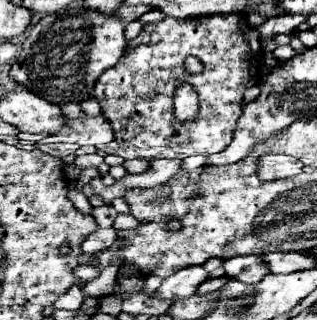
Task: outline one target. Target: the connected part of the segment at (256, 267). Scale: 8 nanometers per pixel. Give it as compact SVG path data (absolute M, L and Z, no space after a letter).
M255 254L225 260L223 270L225 270L227 278L239 280L239 282L245 282L245 284L255 284L267 274L267 268L263 266L261 256L255 256Z

